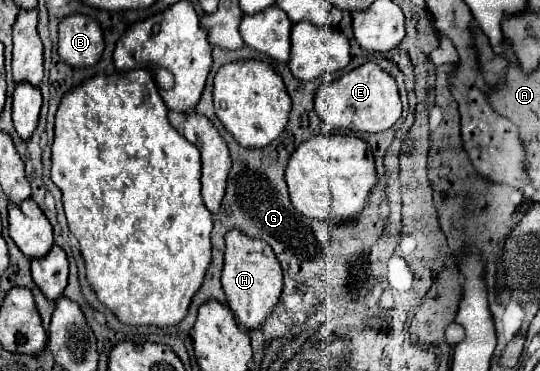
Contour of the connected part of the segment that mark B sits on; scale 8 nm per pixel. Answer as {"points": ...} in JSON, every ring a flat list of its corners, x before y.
{"points":[[88,16,64,18,58,26,58,56,72,68,94,66,104,50,100,26]]}

